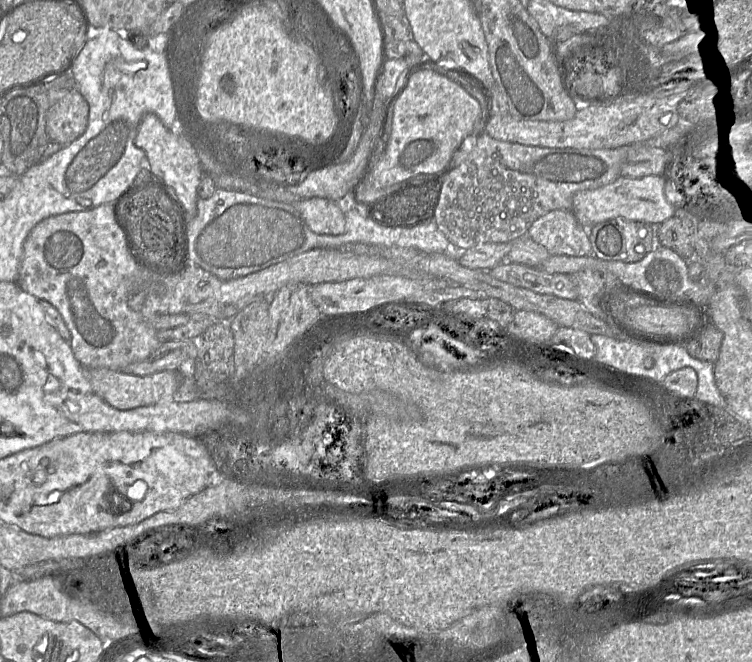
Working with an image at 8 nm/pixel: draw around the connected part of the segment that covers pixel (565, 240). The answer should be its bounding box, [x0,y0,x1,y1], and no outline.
[526,210,593,255]

